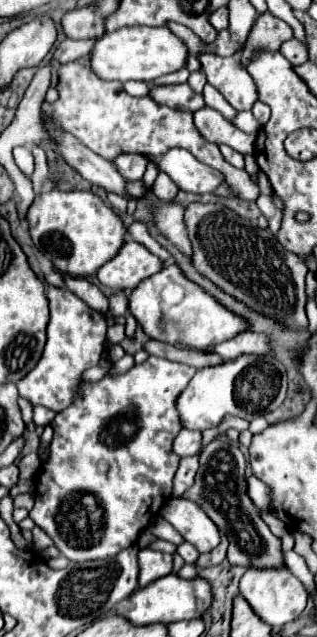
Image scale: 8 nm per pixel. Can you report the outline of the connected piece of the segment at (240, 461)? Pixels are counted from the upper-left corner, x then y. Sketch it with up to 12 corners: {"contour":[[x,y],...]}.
{"contour":[[236,445],[202,449],[194,499],[230,539],[226,559],[284,567],[246,495],[246,459]]}

